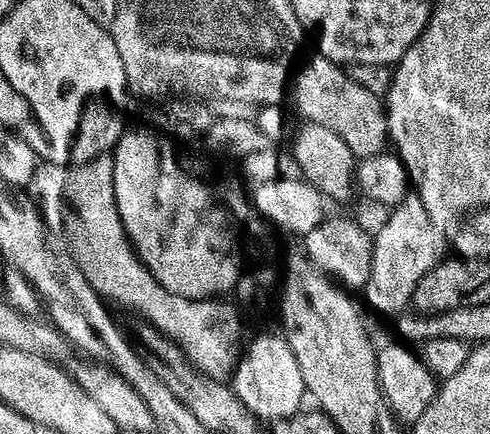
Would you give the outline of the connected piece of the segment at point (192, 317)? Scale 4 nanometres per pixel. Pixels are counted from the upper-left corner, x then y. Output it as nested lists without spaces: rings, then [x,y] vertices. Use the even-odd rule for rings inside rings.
[[[110,153],[100,154],[80,166],[43,162],[33,176],[29,193],[43,219],[61,235],[73,260],[81,272],[85,272],[85,280],[89,280],[95,290],[111,290],[112,296],[121,305],[143,310],[147,317],[144,319],[157,320],[159,329],[187,353],[187,359],[198,370],[203,370],[211,378],[223,380],[234,371],[241,354],[239,333],[243,330],[238,312],[227,300],[177,296],[157,284],[149,268],[145,268],[143,261],[135,255],[135,248],[127,238],[117,212],[113,196],[113,157]]]

